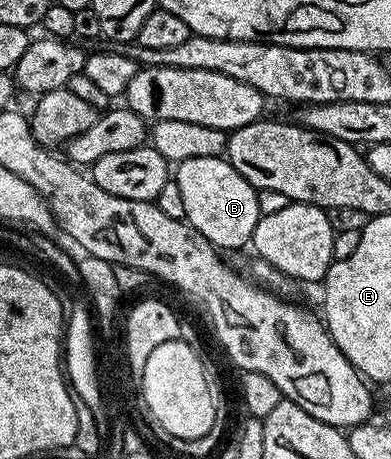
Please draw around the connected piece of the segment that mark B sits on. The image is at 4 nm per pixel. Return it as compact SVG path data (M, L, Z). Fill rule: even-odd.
M193 157L178 164L173 171L173 182L181 189L181 202L185 204L185 220L201 233L216 249L247 247L253 229L259 220L259 192L233 165L223 157Z

